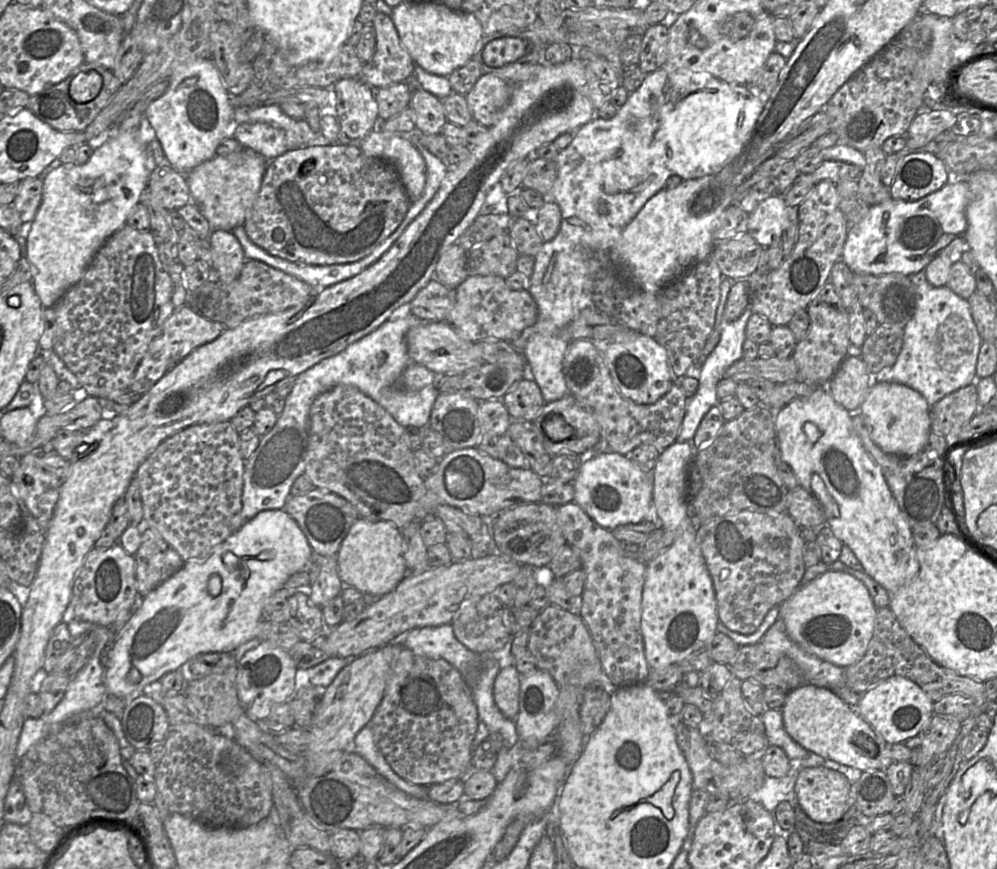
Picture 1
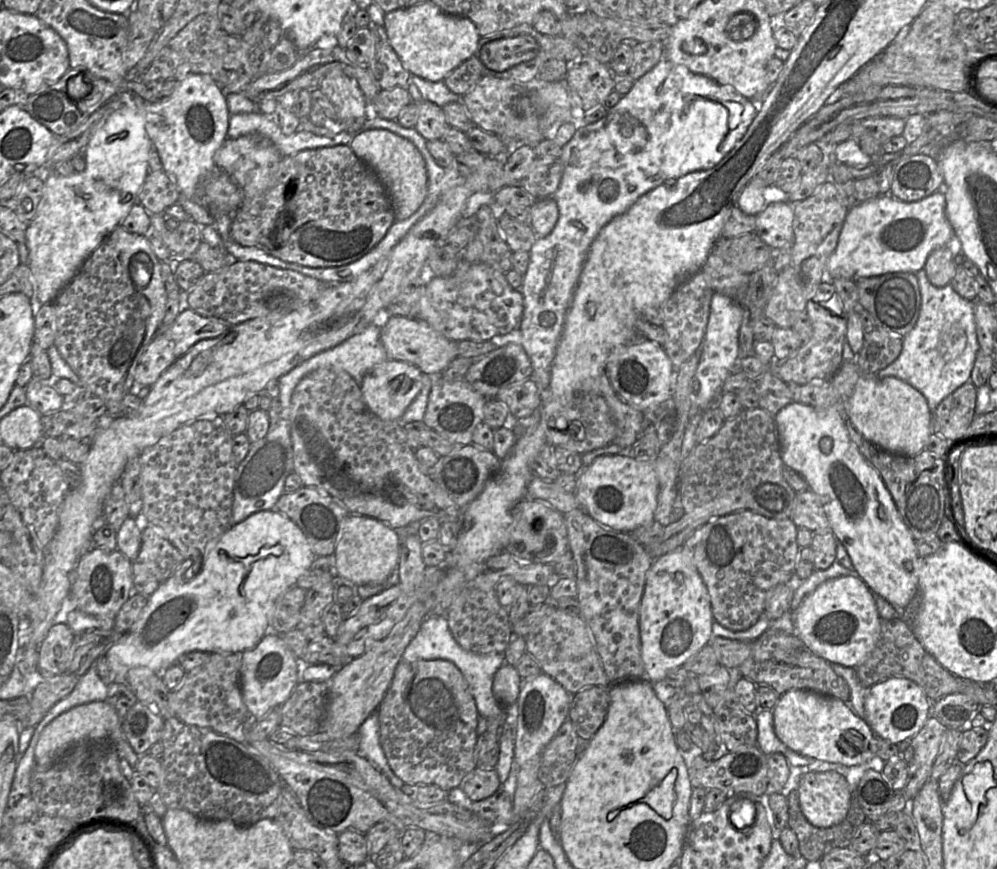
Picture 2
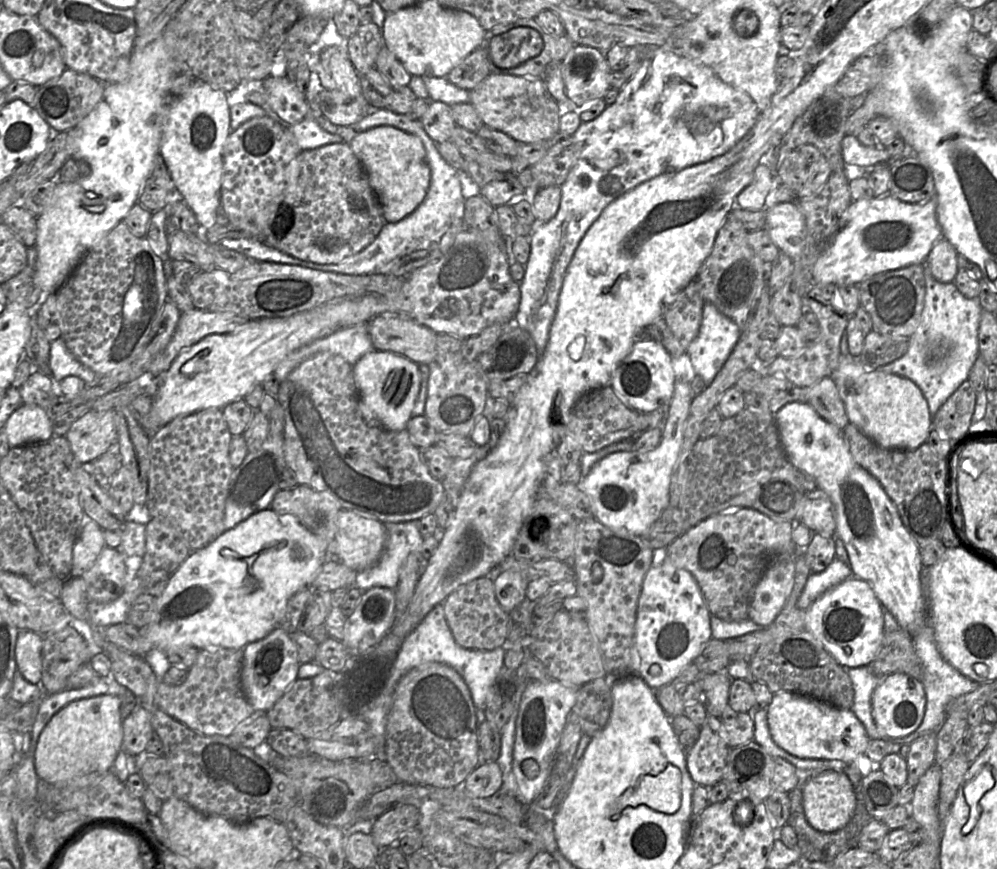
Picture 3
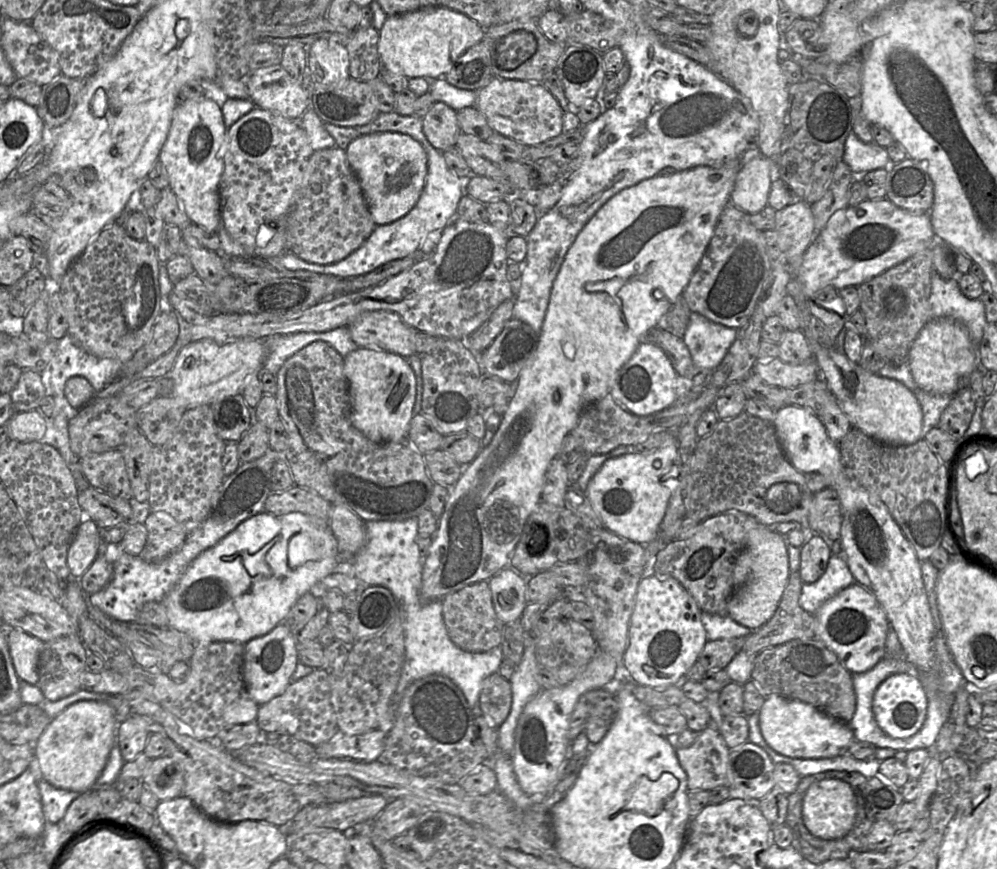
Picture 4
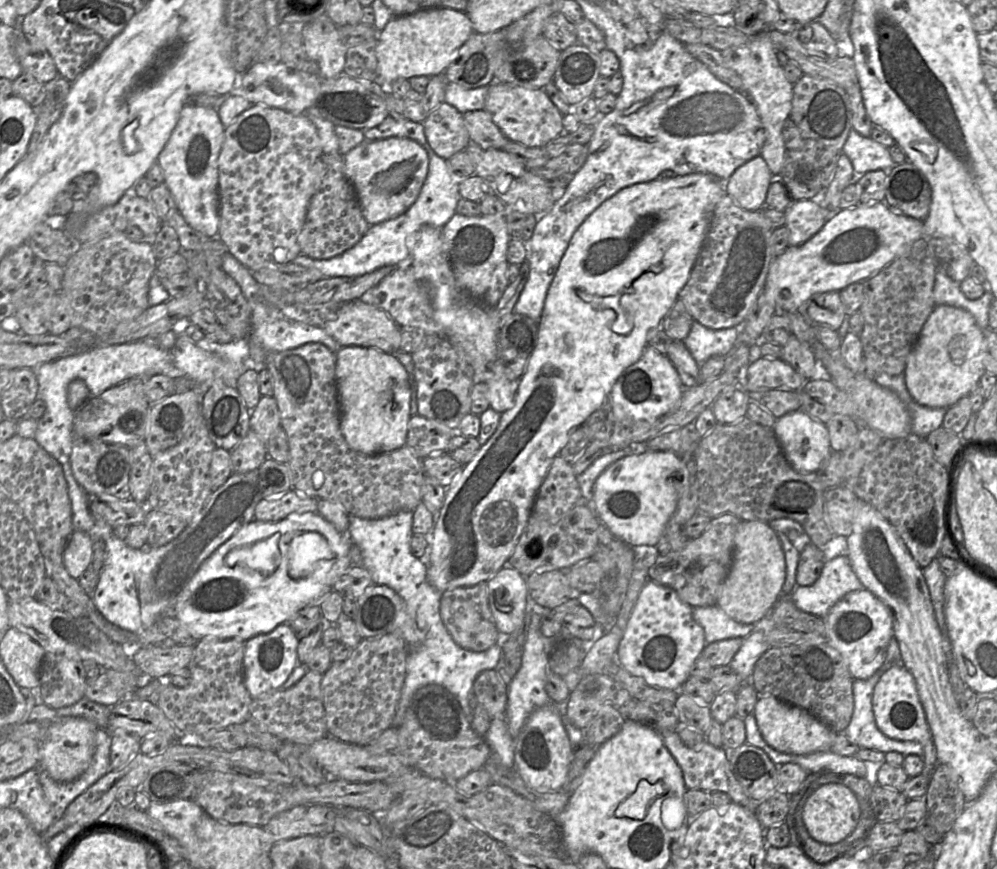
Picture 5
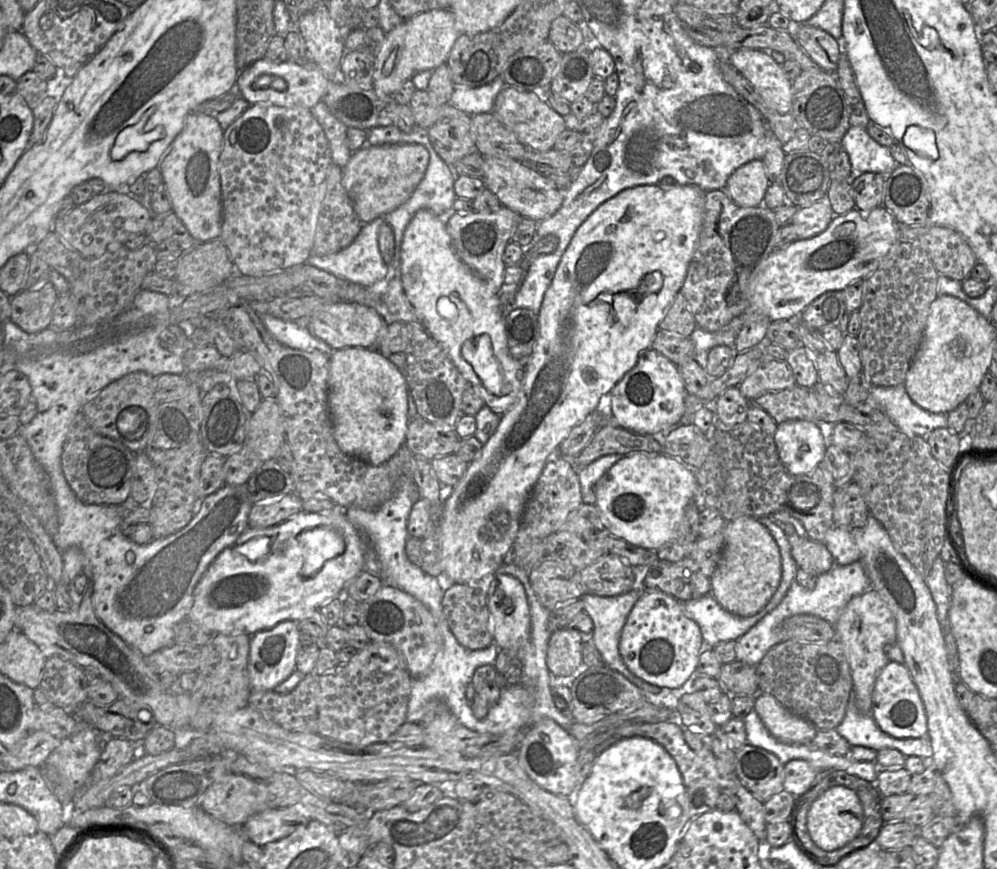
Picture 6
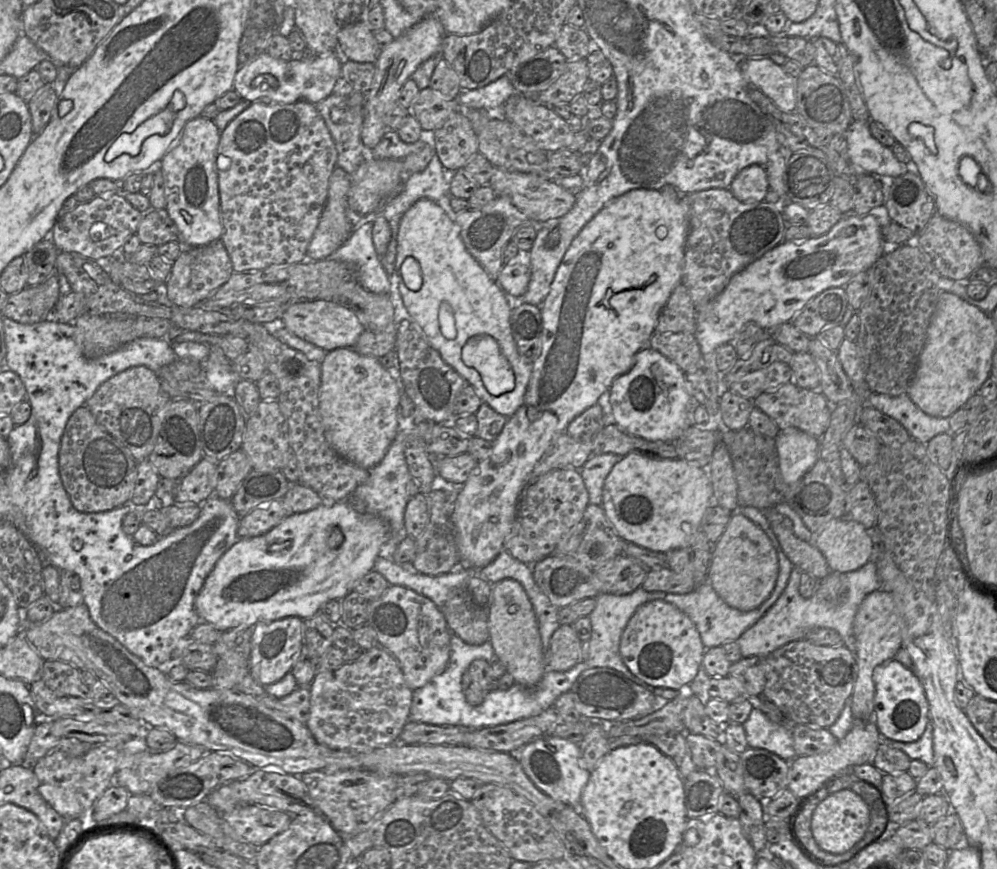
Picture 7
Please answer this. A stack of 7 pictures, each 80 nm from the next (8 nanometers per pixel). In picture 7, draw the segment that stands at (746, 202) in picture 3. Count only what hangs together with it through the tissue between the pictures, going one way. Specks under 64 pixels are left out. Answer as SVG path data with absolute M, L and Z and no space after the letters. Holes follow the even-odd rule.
M750 165L733 179L729 190L740 202L762 202L769 190L765 167Z

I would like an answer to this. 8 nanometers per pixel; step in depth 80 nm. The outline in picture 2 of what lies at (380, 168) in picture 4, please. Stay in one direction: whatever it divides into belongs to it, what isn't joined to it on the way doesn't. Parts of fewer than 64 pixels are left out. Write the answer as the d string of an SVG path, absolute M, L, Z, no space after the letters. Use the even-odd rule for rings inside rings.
M367 129L355 133L349 146L384 185L396 221L407 219L419 209L427 195L428 177L425 160L411 141L387 129Z

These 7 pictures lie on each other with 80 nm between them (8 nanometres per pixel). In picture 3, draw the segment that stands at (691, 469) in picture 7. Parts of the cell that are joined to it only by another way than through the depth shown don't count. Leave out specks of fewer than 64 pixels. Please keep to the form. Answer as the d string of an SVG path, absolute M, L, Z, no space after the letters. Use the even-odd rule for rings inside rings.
M675 380L673 396L669 402L662 439L658 447L646 453L624 451L610 454L597 462L586 476L581 476L577 485L590 500L596 520L609 529L625 529L635 536L643 536L649 531L669 505L672 469L680 453L683 431L692 399L690 384L685 380Z

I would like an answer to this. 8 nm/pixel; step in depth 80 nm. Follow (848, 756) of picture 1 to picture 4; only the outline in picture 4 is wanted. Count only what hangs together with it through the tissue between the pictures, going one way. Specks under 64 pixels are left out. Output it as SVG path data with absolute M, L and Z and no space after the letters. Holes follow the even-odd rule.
M777 694L766 696L758 714L766 743L777 753L791 758L828 758L847 754L847 747L854 739L848 724L834 720L808 703Z

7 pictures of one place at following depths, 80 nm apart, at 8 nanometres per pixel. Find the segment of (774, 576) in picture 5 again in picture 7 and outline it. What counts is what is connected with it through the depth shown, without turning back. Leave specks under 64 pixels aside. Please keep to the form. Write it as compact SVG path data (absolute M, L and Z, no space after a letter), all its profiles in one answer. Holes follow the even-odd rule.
M735 512L713 547L708 581L731 607L751 611L760 607L775 588L779 573L777 552L768 535L743 514Z

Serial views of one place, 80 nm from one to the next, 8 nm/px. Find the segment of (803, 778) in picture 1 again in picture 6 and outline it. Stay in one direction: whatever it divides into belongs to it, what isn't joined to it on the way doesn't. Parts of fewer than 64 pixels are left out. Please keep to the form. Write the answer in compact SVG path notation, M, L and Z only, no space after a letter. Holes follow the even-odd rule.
M833 786L811 804L804 814L804 826L816 846L825 851L839 849L852 841L860 832L863 808L856 792L845 786Z

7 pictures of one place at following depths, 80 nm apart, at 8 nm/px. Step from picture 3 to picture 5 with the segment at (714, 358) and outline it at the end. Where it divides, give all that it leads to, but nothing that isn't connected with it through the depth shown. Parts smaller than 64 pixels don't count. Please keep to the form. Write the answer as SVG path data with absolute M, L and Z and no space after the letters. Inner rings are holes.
M694 320L689 334L682 342L700 366L712 356L725 356L733 348L737 336L734 327L715 330Z

